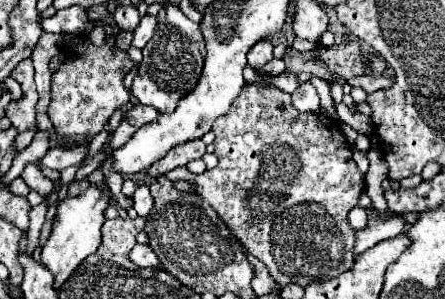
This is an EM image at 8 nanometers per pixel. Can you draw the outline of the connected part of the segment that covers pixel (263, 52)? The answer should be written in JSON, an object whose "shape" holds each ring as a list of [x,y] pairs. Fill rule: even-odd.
{"shape":[[[261,39],[259,43],[255,43],[255,45],[249,49],[247,59],[249,59],[249,65],[251,65],[253,69],[263,67],[267,61],[273,59],[273,43],[267,41],[267,39]]]}

